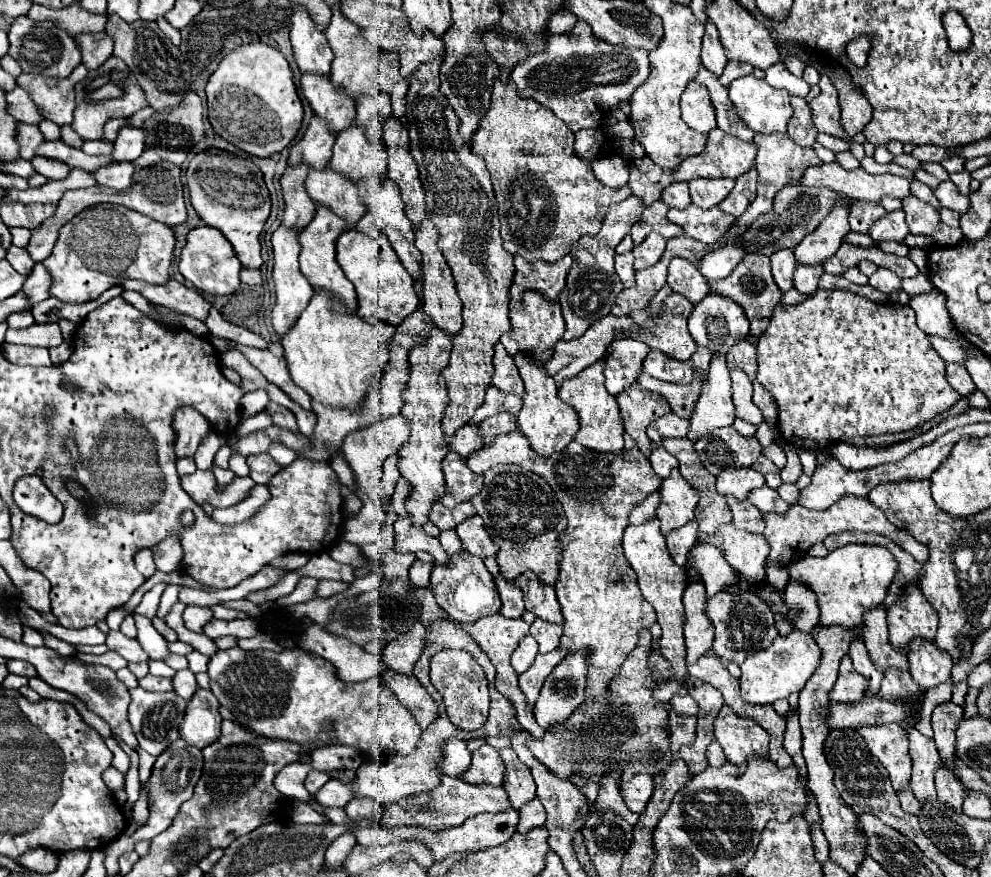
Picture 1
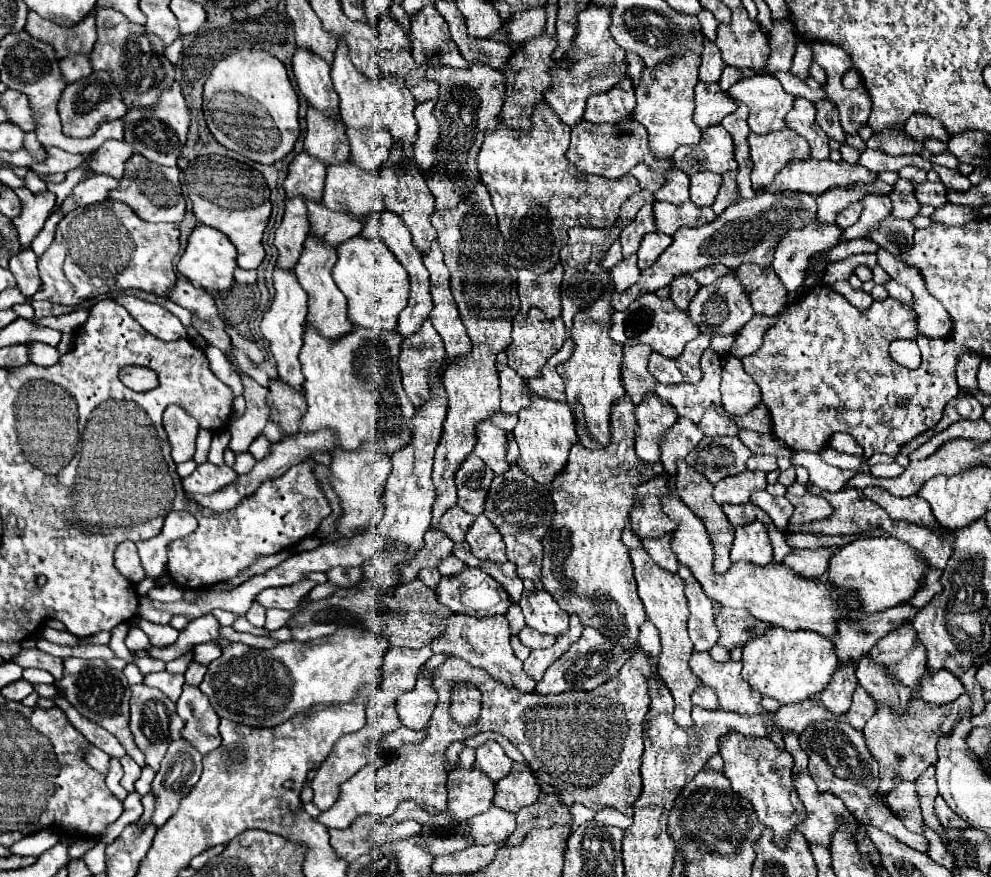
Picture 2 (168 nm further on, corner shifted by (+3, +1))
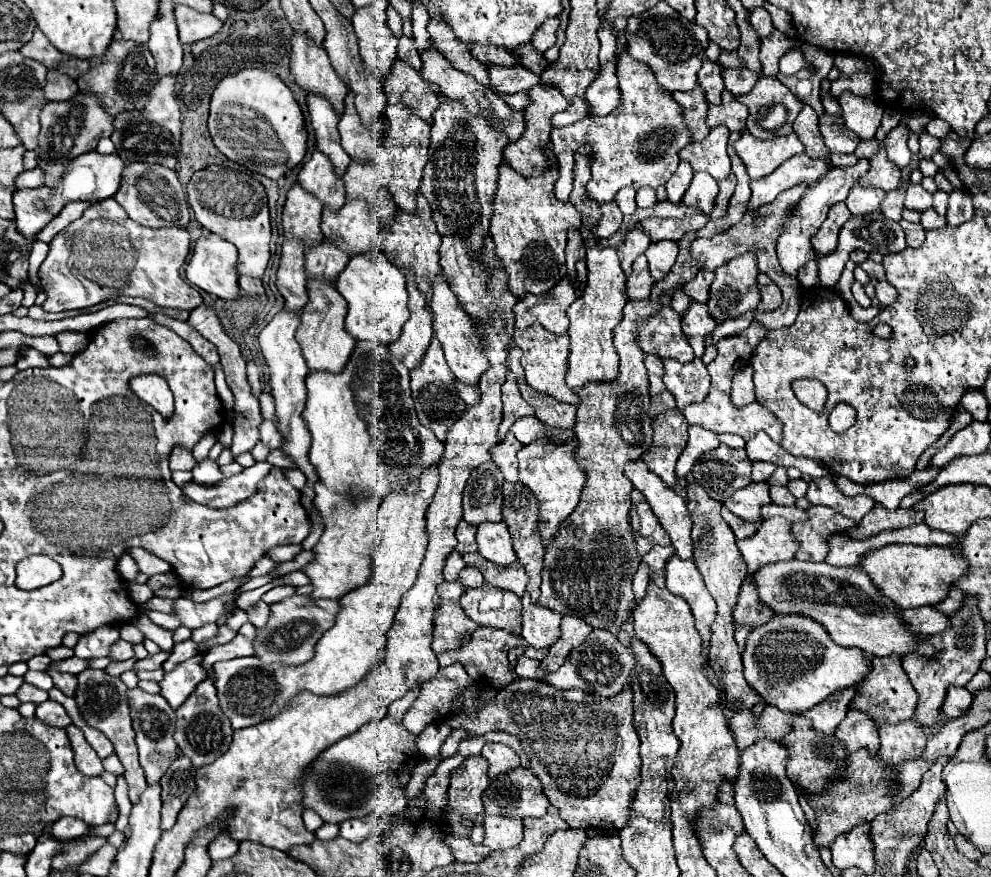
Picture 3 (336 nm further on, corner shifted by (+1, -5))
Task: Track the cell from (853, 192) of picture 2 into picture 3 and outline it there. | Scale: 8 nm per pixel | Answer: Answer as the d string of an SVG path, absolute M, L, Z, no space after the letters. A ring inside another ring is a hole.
M882 142L880 150L870 158L870 172L862 176L860 186L872 186L872 188L882 188L890 192L898 188L898 182L900 182L900 170L896 164L892 164L892 160L888 160L884 142Z

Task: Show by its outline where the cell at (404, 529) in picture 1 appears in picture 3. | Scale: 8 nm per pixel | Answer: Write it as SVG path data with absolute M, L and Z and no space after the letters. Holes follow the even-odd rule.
M468 566L468 568L464 568L464 570L460 572L460 582L462 582L466 588L482 588L484 576L480 574L478 568Z

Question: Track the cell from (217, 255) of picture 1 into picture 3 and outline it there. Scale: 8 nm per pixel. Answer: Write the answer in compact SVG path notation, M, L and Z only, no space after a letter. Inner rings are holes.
M206 234L194 244L192 258L186 266L186 278L192 286L230 300L238 296L236 248L220 236Z

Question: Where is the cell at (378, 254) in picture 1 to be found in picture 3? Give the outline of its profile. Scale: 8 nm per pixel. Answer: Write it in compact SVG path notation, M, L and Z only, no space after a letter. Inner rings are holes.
M378 250L352 256L346 270L336 280L336 290L348 302L346 330L356 340L370 340L376 344L392 344L398 340L402 326L408 320L408 292L406 276L402 270L394 268L390 260Z

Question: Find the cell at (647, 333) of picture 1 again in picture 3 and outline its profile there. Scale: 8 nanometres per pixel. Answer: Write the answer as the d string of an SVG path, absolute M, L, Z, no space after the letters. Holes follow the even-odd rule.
M664 306L656 316L648 318L638 332L638 344L646 354L658 358L674 358L682 364L694 360L694 352L688 344L688 338L682 332L682 316Z

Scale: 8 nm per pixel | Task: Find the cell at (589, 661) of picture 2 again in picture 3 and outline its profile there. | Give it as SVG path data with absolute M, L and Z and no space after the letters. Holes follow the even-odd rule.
M592 630L586 642L582 642L578 648L570 652L566 662L558 668L558 672L548 674L544 680L560 690L580 688L584 692L592 692L608 698L618 694L626 686L632 668L634 668L634 654L626 646L622 646L614 634L604 630Z

